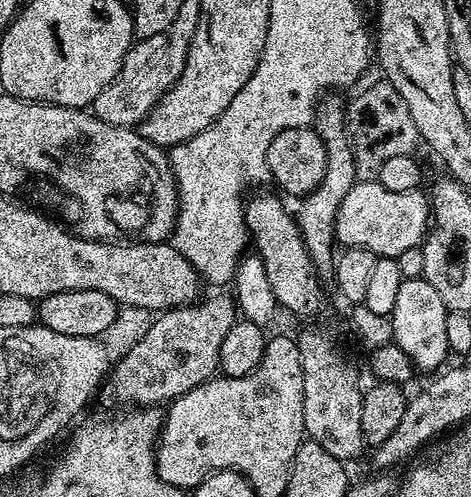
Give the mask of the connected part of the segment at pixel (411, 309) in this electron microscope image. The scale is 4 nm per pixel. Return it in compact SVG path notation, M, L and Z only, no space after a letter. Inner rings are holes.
M424 278L402 280L399 286L399 294L395 297L391 319L393 324L392 343L399 346L399 350L406 356L414 369L421 371L422 368L425 374L429 374L434 370L440 369L446 363L446 361L444 362L445 356L448 357L450 355L449 347L447 346L447 309L443 298L439 298L439 293L435 291L435 286L431 286L431 282L427 282Z

